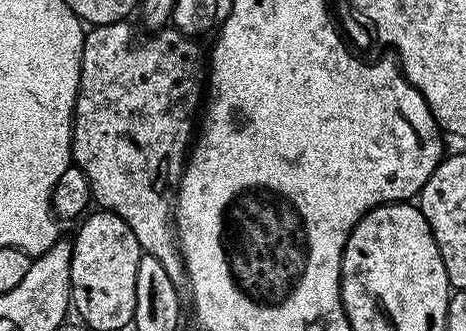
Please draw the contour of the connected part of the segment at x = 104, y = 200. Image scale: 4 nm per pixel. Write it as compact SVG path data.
M126 20L114 21L108 25L97 25L86 30L81 51L81 75L75 100L75 116L71 122L71 159L73 164L85 175L91 188L94 204L100 210L118 215L129 227L129 231L133 231L133 235L137 235L140 250L146 256L157 259L157 263L161 263L161 267L165 267L165 271L169 271L169 279L173 279L176 289L183 291L188 288L187 268L183 266L183 252L179 250L173 202L177 197L179 179L183 176L185 154L190 150L193 138L197 133L197 114L200 112L201 102L205 97L205 53L204 50L203 53L199 50L200 42L198 40L188 37L187 34L179 32L174 27L164 27L150 35L143 35L147 37L138 41L134 31L127 24Z

